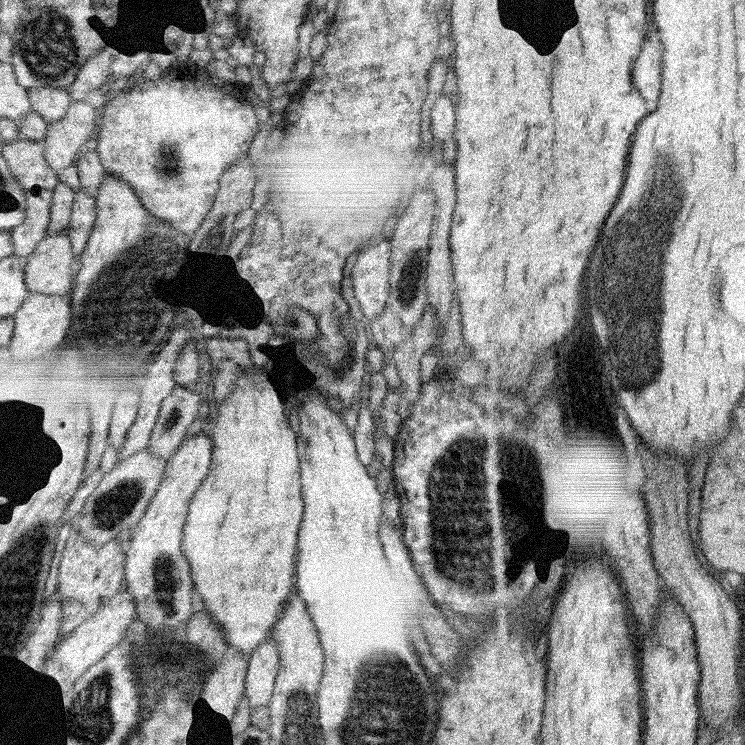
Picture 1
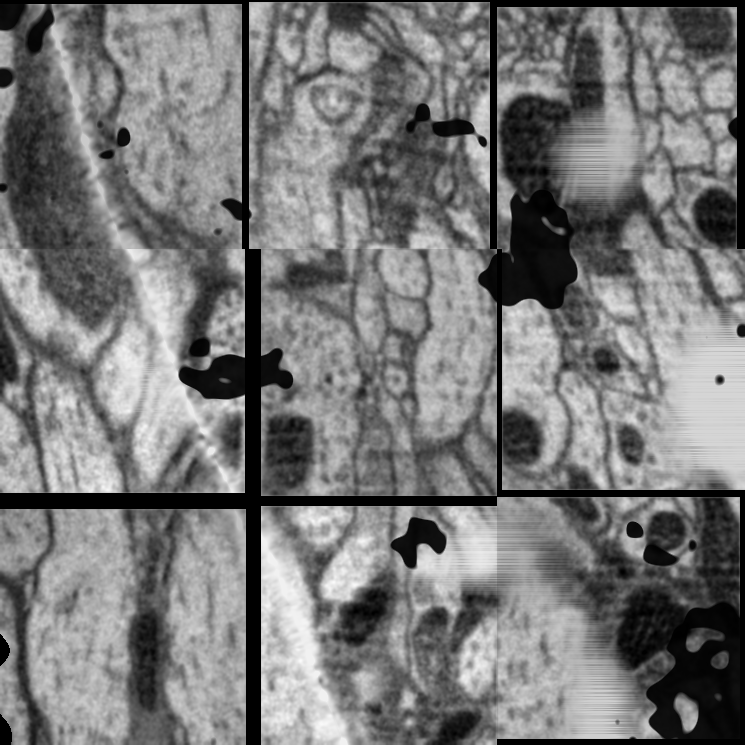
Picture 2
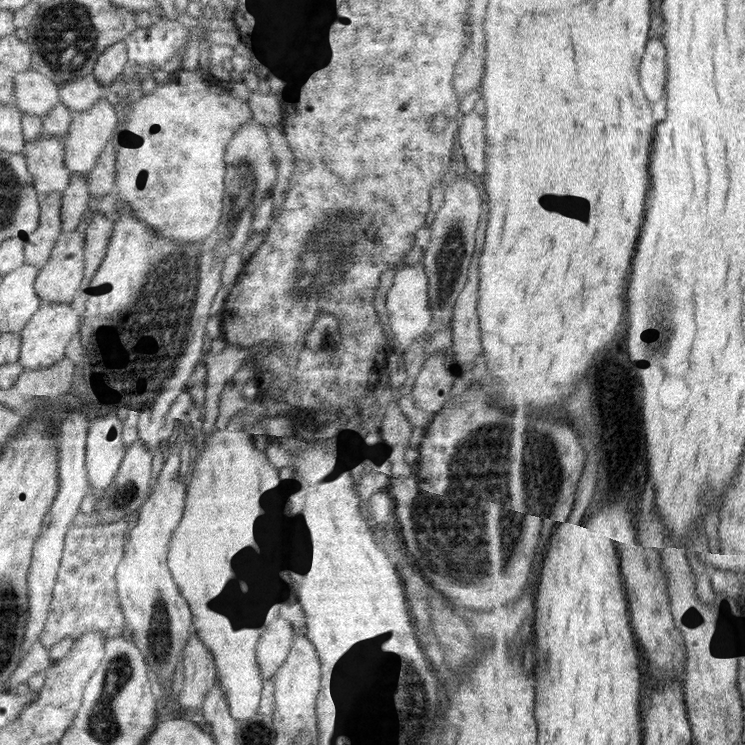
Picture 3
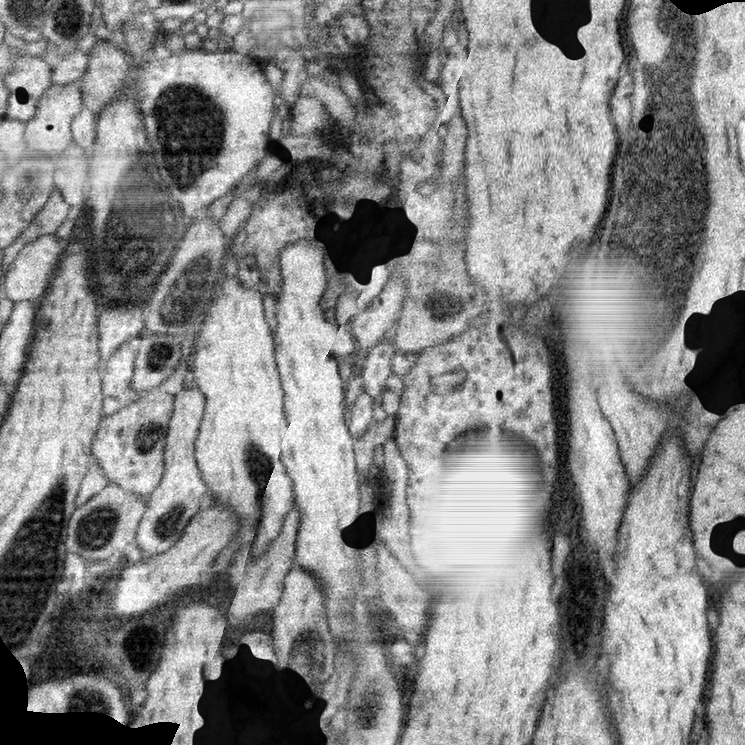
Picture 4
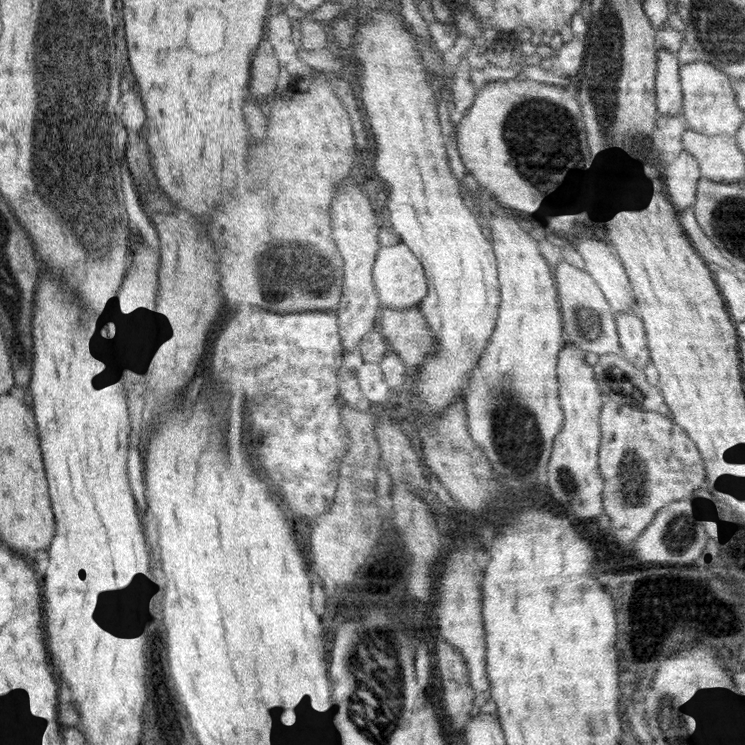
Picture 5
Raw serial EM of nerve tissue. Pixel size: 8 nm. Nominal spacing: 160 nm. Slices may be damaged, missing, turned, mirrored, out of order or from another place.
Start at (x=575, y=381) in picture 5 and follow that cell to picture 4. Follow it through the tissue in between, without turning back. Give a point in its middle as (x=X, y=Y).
(x=177, y=497)

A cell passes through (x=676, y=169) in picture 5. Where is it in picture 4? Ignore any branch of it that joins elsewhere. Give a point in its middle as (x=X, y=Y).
(x=70, y=170)

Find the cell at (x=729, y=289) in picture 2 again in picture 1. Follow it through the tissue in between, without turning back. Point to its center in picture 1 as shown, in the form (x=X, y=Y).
(x=48, y=272)

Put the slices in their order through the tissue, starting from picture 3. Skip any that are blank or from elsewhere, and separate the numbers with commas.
3, 1, 4, 2, 5

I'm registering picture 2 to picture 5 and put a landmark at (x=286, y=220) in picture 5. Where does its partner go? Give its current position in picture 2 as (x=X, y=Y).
(x=288, y=194)

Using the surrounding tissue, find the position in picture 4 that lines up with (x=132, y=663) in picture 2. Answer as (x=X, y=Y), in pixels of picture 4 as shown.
(x=596, y=649)

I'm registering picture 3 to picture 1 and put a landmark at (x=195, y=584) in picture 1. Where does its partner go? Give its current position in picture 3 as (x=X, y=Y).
(x=186, y=588)

